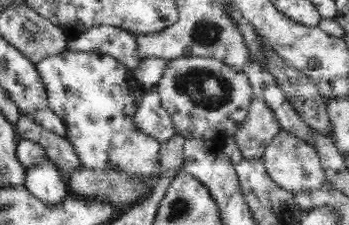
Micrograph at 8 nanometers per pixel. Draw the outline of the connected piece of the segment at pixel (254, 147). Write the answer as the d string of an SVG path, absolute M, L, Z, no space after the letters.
M254 91L242 129L234 135L243 159L261 159L267 146L281 130L278 118L260 94Z

